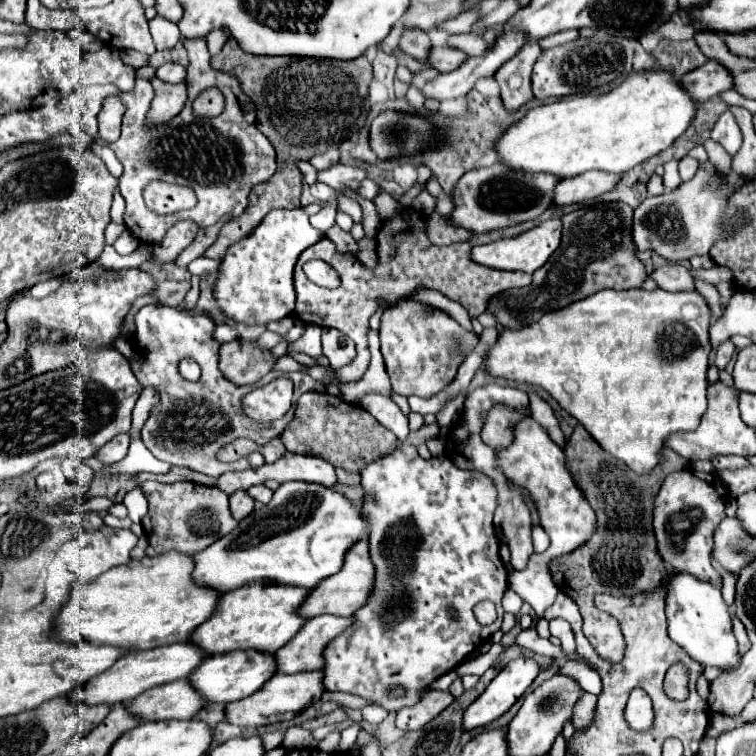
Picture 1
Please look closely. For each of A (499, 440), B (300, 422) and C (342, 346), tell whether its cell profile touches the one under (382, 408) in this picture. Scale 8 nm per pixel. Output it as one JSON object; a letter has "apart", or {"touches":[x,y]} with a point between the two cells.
{"A":"apart","B":{"touches":[380,423]},"C":"apart"}

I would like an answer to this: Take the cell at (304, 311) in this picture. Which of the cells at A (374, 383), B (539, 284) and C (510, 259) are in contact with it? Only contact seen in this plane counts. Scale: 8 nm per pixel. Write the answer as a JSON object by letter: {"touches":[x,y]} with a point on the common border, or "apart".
{"A":{"touches":[367,365]},"B":{"touches":[509,289]},"C":{"touches":[495,268]}}

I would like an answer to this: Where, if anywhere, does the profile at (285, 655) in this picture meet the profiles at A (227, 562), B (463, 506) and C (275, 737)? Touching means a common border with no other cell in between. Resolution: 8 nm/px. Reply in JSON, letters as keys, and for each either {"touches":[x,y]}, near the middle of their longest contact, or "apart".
{"A":"apart","B":{"touches":[333,639]},"C":"apart"}

